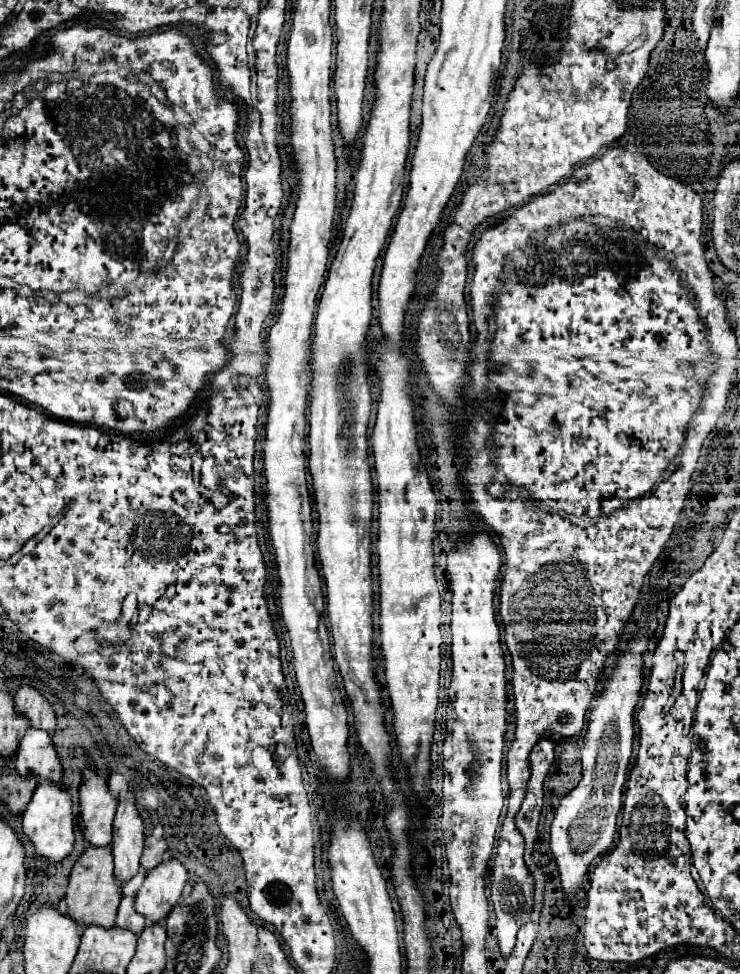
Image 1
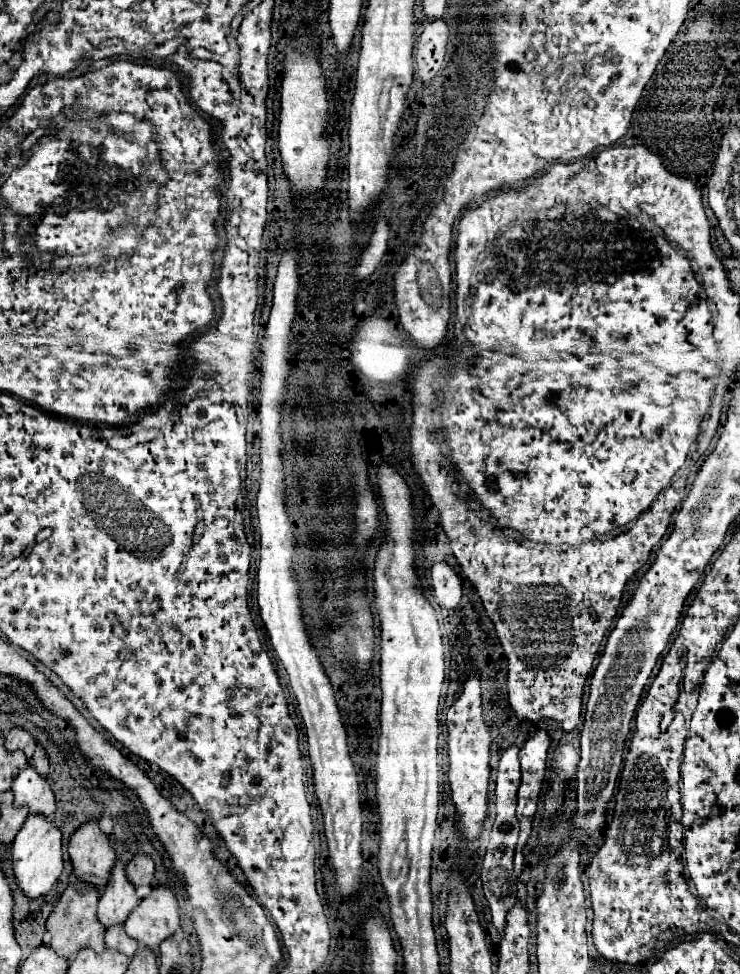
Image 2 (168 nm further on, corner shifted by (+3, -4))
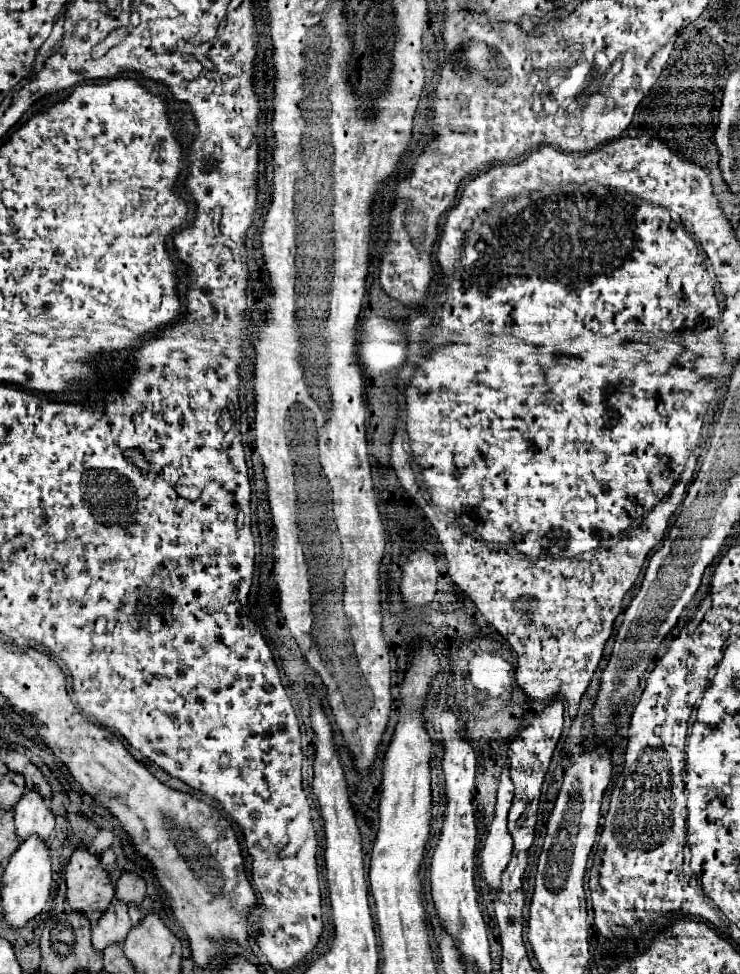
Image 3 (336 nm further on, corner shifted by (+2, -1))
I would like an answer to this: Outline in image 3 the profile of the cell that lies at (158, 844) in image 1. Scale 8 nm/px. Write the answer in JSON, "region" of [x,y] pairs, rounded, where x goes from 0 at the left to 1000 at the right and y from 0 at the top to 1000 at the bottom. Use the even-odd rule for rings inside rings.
{"region":[[[168,895],[157,906],[157,922],[170,928],[189,928],[197,918],[197,903],[184,895]]]}

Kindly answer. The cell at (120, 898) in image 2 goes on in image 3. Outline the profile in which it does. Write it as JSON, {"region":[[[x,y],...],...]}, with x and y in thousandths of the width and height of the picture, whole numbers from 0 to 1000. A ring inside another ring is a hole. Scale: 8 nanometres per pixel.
{"region":[[[154,924],[146,934],[138,936],[138,943],[124,949],[124,969],[138,977],[146,969],[170,965],[176,953],[178,947],[173,940],[173,930],[162,924]]]}

